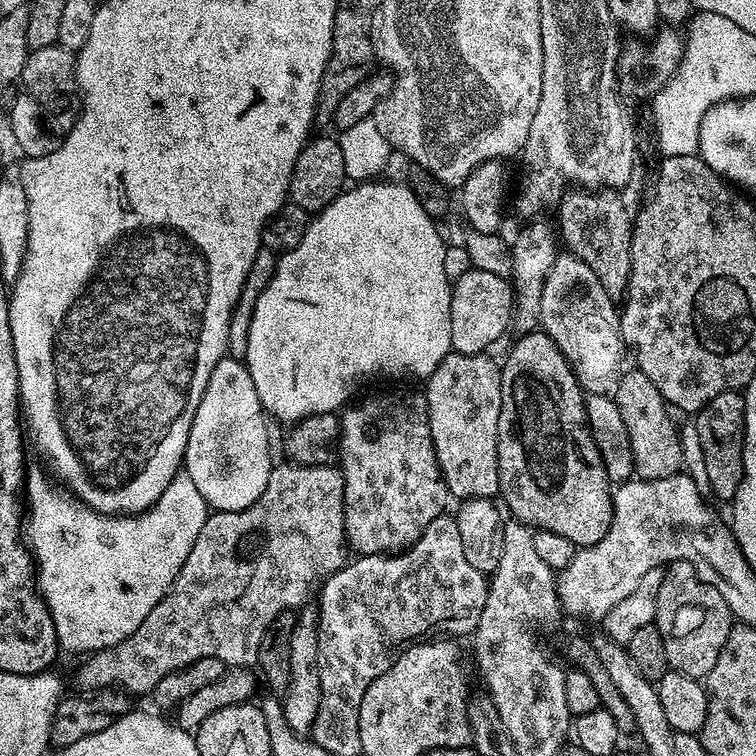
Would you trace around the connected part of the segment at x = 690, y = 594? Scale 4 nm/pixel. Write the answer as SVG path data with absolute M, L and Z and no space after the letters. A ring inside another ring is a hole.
M675 560L664 568L654 623L666 646L669 669L700 680L714 670L714 662L718 662L718 654L722 654L722 646L730 638L734 617L726 606L726 598L697 574L689 560Z

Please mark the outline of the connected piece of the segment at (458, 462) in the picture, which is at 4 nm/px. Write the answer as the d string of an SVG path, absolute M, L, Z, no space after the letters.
M449 352L446 358L442 358L442 362L438 362L438 366L434 370L434 374L427 377L426 395L428 398L428 421L430 422L430 434L434 442L434 450L438 458L438 466L440 473L444 476L444 481L448 487L449 497L455 498L457 501L465 500L492 500L500 496L500 475L498 474L498 414L502 414L502 378L500 377L501 365L491 360L488 354L462 354L461 352Z

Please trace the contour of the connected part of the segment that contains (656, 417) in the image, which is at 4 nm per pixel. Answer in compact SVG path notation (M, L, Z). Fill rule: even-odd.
M638 370L625 371L618 382L614 403L620 412L622 422L626 422L626 434L630 434L630 450L635 475L641 480L661 480L677 475L684 459L680 445L678 424L672 421L673 413L662 398L658 386Z

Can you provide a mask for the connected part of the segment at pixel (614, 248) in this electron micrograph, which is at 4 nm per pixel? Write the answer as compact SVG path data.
M572 190L559 201L560 228L558 224L558 236L569 253L578 257L602 282L602 290L613 298L620 298L628 291L628 279L632 269L632 226L634 223L633 213L628 213L624 200L619 191L616 190Z

